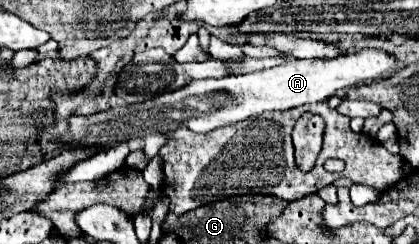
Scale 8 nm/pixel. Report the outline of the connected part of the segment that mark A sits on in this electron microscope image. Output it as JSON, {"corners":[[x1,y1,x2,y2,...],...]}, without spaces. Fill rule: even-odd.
{"corners":[[363,48,355,54,341,54,337,58,313,58,313,60,287,60,281,66,241,74,241,76,227,76,221,80,195,80,187,86,165,92,155,100,147,100,141,104,117,106,93,116,71,116,69,118,69,132,57,134,51,140,67,142,67,144,81,144,81,146,115,146,119,142,127,142,131,138,145,138,149,132,167,132,179,126,187,126,199,134,211,132,225,124,235,124,249,116,259,116,271,110,287,110,303,104,315,104,337,96,337,92,349,90,357,84,369,84,381,78,389,78,399,70,397,58,385,50,377,48],[207,94,207,100,201,96]]}

